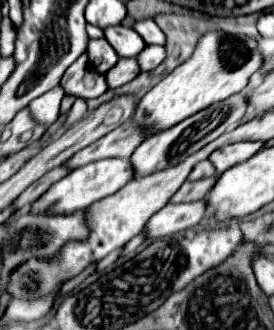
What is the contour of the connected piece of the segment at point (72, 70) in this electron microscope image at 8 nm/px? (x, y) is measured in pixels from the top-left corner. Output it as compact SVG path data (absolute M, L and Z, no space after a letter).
M82 54L72 66L68 66L68 70L60 80L60 86L68 96L76 96L84 100L98 98L102 92L108 90L106 78L94 72L94 68L90 68L86 54Z

